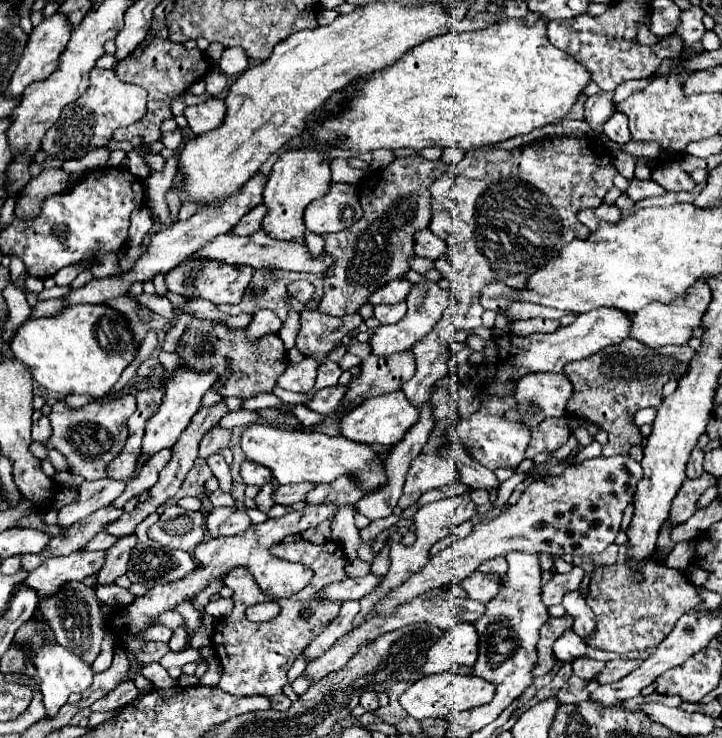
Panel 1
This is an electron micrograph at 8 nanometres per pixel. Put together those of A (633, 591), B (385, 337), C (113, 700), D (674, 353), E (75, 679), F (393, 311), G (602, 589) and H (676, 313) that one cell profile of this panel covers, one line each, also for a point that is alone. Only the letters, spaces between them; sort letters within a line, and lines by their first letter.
A G
B
C
D
E
F
H

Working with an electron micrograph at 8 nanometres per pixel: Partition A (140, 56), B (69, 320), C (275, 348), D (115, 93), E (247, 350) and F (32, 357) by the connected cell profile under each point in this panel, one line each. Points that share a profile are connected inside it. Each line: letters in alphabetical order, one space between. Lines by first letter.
A
B F
C E
D

